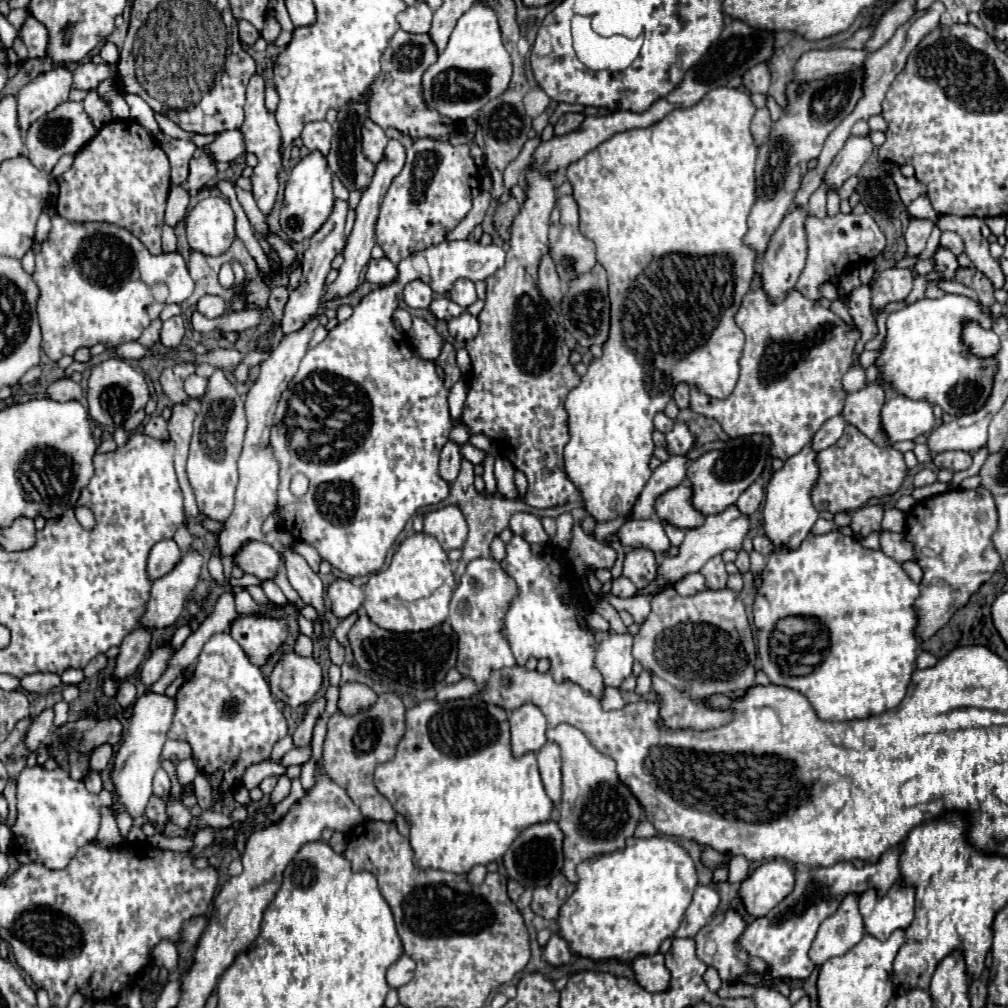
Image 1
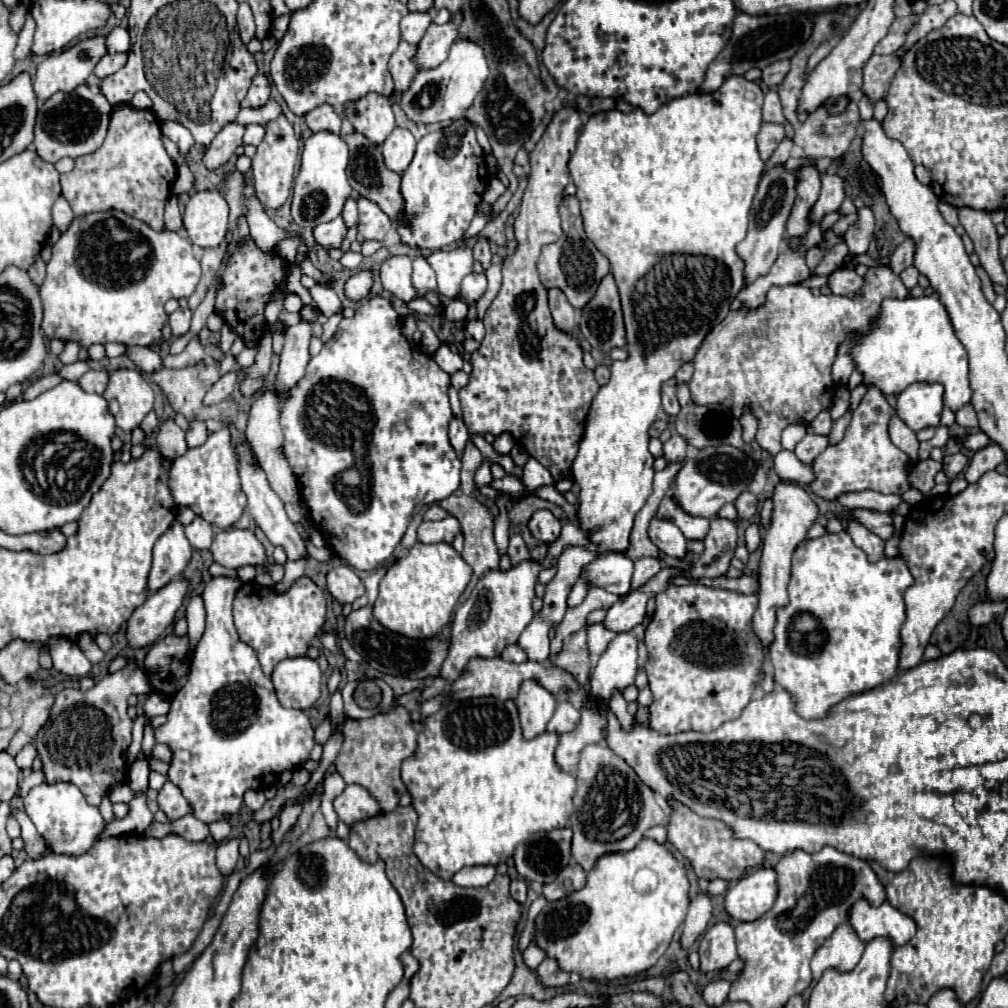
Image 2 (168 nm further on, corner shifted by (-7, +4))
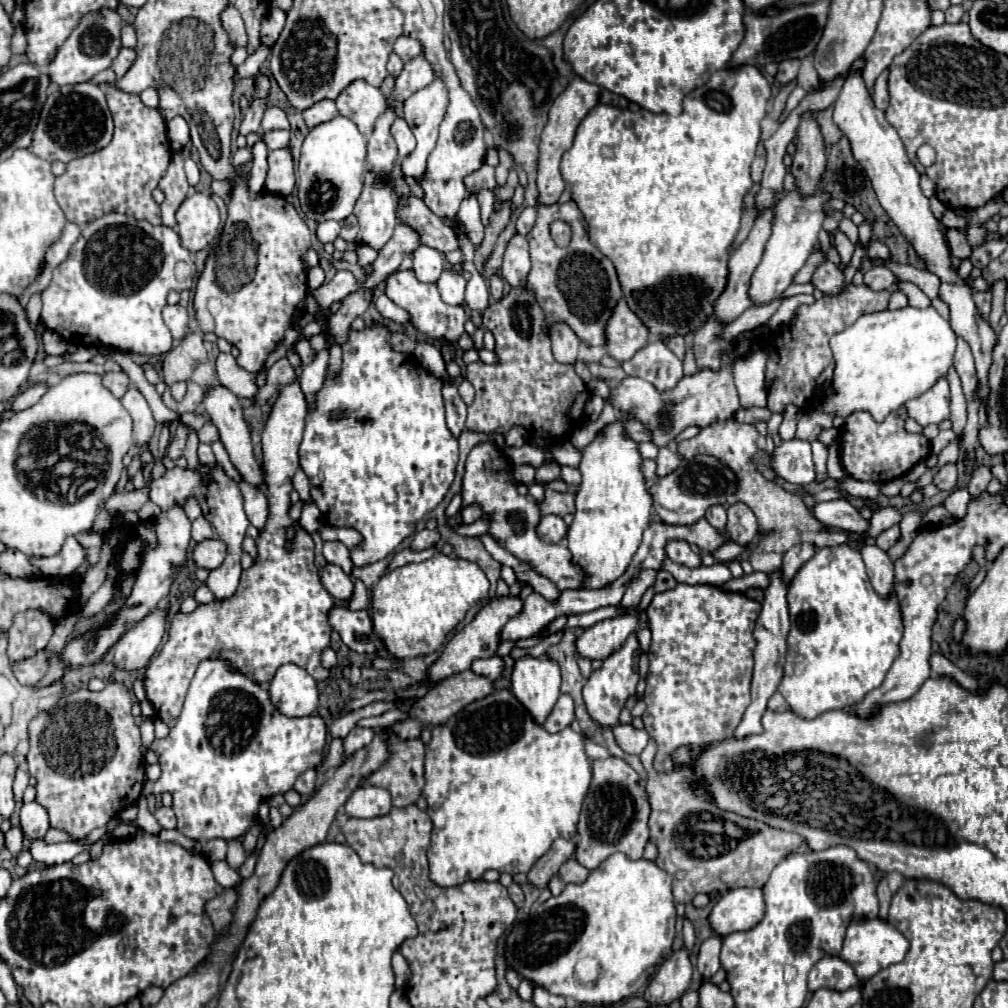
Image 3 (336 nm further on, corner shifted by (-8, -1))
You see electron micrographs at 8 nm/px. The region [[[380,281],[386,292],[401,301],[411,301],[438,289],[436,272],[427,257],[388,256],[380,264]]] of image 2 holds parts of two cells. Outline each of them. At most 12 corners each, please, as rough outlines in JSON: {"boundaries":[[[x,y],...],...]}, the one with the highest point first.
{"boundaries":[[[388,256],[380,264],[386,292],[401,301],[420,298],[412,258]],[[427,257],[412,259],[412,281],[420,296],[438,289]]]}

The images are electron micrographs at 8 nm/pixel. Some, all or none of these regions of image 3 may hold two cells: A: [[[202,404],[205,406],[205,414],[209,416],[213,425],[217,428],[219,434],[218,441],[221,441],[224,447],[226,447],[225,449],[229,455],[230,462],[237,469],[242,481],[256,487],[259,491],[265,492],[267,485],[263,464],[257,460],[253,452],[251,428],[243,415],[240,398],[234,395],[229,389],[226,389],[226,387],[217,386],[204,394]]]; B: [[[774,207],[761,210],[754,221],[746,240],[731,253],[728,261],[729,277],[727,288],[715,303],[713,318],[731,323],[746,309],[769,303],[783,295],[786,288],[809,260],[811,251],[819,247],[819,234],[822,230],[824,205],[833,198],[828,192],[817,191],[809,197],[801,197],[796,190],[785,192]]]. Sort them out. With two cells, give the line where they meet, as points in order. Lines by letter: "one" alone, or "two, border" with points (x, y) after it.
A: one
B: two, border (774, 207), (771, 233), (767, 238), (761, 259), (750, 278), (749, 293), (755, 304)

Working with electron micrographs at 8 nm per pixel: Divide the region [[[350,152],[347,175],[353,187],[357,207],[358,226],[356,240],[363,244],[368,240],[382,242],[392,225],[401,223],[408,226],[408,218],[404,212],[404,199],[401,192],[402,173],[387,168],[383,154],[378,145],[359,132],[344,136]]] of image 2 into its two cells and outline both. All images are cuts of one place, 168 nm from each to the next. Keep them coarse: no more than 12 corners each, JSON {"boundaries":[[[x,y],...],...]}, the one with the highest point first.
{"boundaries":[[[344,136],[354,193],[376,202],[392,225],[408,226],[402,173],[378,145]],[[355,194],[356,240],[382,242],[391,219],[376,202]]]}

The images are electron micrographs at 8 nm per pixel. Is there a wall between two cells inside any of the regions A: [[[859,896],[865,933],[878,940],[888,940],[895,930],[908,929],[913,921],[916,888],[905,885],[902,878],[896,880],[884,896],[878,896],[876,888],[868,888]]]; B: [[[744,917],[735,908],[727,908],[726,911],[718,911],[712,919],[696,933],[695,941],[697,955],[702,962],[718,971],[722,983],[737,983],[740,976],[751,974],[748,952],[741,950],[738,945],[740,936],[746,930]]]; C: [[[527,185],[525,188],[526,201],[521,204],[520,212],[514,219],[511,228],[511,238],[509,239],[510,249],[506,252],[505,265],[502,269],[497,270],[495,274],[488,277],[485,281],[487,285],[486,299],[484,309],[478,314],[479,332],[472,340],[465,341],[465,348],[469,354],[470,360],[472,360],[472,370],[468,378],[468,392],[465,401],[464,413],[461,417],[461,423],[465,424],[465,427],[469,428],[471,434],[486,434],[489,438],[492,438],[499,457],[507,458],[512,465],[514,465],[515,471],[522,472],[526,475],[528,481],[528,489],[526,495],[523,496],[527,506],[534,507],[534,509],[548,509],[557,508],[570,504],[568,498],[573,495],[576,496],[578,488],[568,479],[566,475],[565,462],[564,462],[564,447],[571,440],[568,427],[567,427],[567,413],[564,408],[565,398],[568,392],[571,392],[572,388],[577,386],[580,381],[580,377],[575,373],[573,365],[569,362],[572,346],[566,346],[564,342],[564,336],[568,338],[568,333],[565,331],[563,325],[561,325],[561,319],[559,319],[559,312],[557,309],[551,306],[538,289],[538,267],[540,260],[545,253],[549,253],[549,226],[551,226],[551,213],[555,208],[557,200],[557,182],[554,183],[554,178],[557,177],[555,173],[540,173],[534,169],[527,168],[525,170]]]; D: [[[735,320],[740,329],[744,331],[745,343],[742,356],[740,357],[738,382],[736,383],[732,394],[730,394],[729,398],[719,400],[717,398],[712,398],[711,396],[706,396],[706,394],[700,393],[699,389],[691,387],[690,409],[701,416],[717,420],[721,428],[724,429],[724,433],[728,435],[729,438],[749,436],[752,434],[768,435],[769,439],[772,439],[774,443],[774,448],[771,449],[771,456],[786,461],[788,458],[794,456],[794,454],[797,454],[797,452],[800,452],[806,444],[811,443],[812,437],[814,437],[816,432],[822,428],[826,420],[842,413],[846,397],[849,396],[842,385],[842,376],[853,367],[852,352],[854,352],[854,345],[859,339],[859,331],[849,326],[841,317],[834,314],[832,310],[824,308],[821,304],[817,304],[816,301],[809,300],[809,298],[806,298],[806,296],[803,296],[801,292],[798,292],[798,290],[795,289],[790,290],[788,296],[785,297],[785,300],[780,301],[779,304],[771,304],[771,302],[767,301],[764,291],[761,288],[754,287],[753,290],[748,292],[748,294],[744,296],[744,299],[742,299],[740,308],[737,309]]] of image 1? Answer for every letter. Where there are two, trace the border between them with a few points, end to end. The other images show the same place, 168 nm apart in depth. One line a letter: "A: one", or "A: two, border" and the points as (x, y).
A: one
B: one
C: one
D: one

